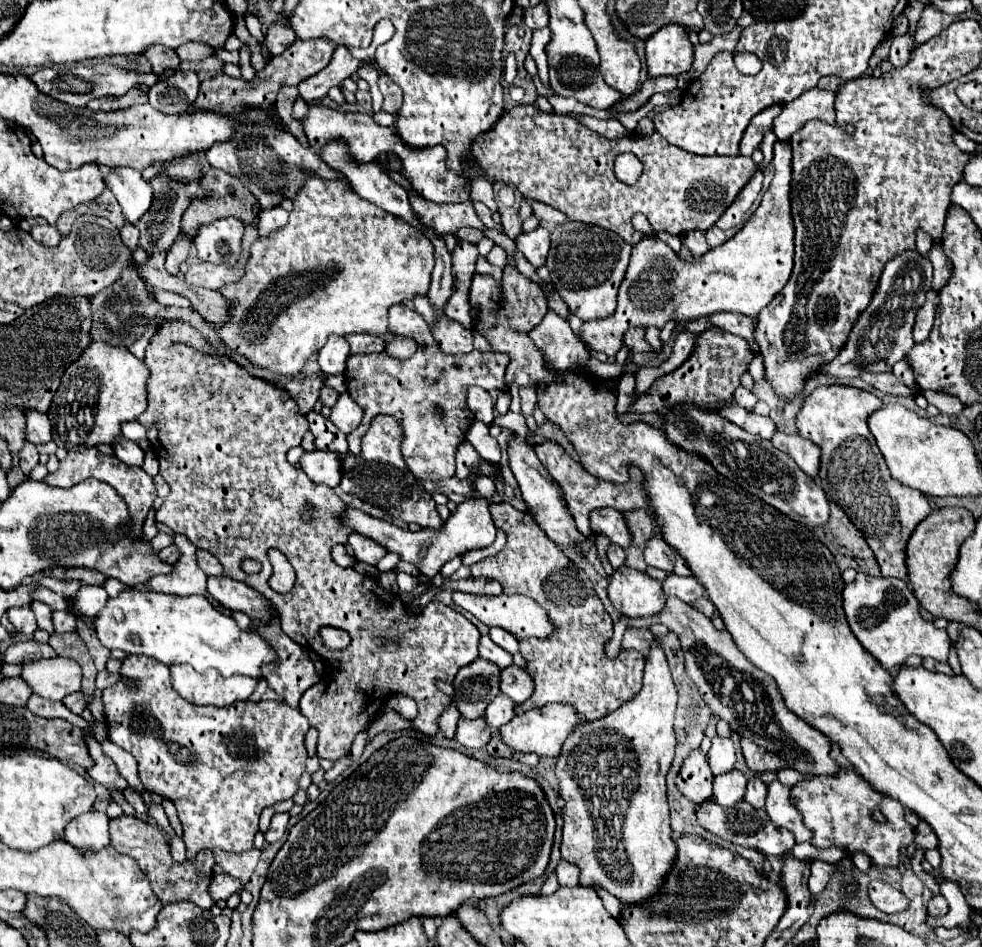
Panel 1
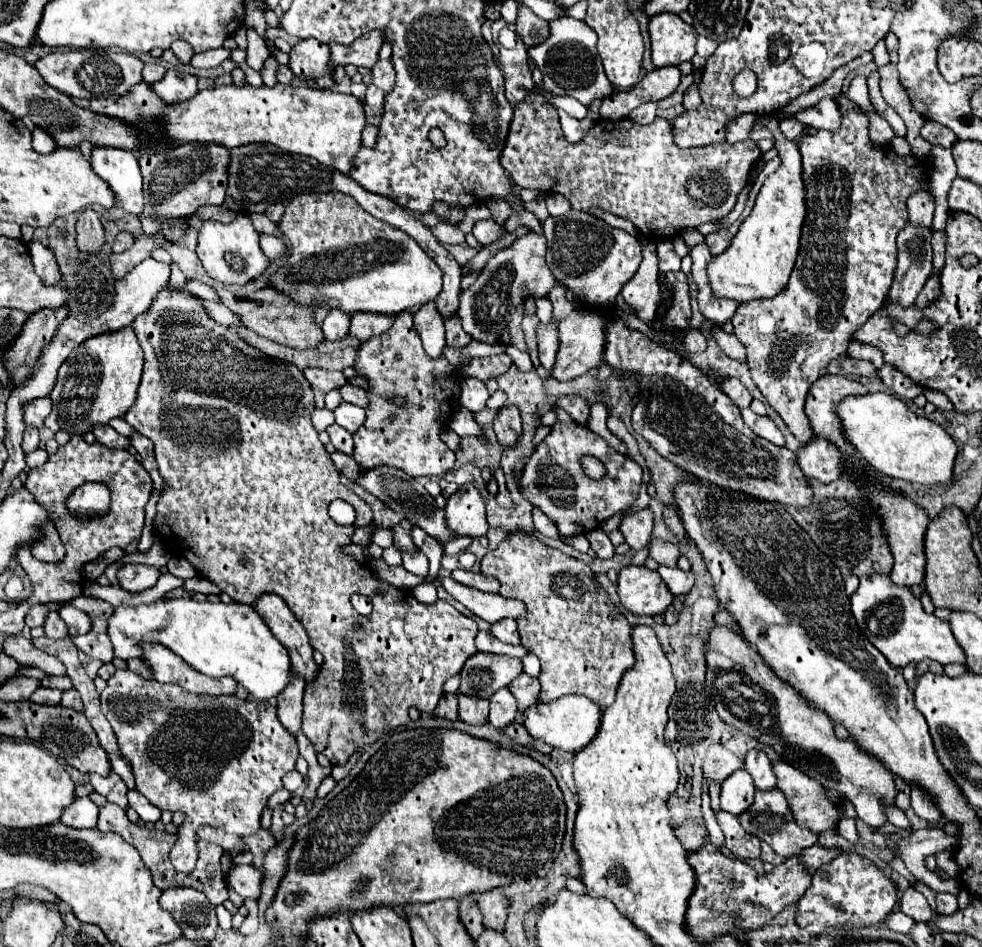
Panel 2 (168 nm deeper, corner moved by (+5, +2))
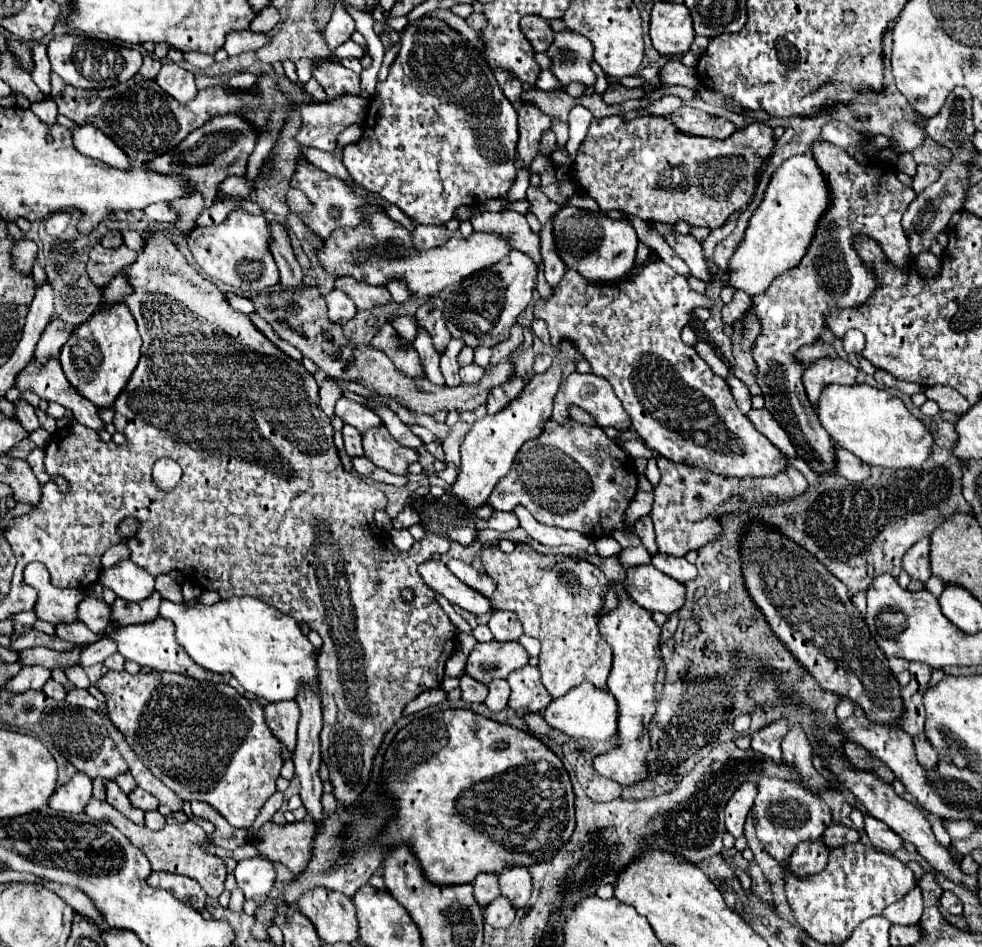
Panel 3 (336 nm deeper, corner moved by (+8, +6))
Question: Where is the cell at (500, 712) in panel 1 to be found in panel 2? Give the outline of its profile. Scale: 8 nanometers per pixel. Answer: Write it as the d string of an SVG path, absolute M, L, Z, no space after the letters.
M501 688L497 690L493 696L493 716L489 712L489 722L495 726L495 728L507 728L515 716L517 716L517 702L513 698L513 694L507 690L507 688Z

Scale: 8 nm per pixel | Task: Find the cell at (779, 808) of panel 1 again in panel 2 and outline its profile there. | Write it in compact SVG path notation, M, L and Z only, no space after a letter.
M779 760L773 766L773 772L777 774L777 788L785 794L797 824L821 834L839 820L841 812L829 798L825 798L821 782L801 774L801 770L785 760Z

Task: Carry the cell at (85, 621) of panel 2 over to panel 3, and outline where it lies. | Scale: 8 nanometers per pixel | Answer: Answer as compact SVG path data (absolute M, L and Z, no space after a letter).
M84 598L78 604L78 620L82 624L86 624L92 632L100 632L106 628L106 624L110 622L110 608L106 602L96 600L96 598Z

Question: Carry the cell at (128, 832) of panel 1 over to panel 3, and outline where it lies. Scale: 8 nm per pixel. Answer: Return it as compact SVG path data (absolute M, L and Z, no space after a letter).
M92 798L88 802L84 812L94 820L106 820L106 822L114 824L138 850L142 850L146 854L154 872L172 872L172 874L182 874L182 876L194 878L200 882L200 886L206 890L206 894L210 898L218 898L224 892L226 866L224 866L222 858L218 858L216 854L212 854L204 848L204 844L208 844L208 838L206 838L206 832L198 824L188 820L186 824L166 824L162 830L154 832L154 830L146 828L144 824L134 824L134 822L126 820L114 806L110 806L108 802L96 800L96 798Z

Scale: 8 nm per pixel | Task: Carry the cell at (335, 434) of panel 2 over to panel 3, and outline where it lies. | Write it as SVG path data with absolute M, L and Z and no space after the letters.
M344 424L342 436L344 436L344 446L346 446L348 456L362 456L364 454L364 450L362 450L362 434L358 430Z

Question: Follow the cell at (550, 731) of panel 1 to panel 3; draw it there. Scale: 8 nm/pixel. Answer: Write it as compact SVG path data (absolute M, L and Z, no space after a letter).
M582 682L580 686L574 686L568 694L564 694L558 700L552 700L542 712L548 726L554 730L560 730L572 740L610 740L616 734L616 702L610 698L608 692L598 690L590 682Z

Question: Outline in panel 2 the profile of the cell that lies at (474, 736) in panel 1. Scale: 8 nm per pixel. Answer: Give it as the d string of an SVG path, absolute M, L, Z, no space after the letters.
M457 694L459 696L459 718L469 722L469 724L483 724L487 720L489 714L489 700L485 698L469 698L465 694Z

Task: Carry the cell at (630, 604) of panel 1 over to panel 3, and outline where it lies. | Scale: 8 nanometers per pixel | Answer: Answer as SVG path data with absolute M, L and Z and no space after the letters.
M630 566L626 572L626 592L648 612L672 614L682 608L686 590L674 578L666 578L654 566Z

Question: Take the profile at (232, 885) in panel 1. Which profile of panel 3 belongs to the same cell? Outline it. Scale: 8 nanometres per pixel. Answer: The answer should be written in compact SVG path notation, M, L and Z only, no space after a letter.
M256 856L256 858L240 860L234 870L234 876L238 888L244 892L244 898L256 900L260 896L266 896L272 890L276 872L266 858Z

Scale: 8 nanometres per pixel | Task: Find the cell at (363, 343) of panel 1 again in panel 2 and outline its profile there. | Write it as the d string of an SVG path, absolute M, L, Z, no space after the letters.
M353 314L351 320L351 334L357 336L361 342L367 342L371 336L383 334L393 324L395 314Z

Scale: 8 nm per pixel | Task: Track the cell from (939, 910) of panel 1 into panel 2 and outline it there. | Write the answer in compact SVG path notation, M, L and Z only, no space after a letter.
M937 894L937 912L939 914L953 914L957 910L957 896L955 894Z

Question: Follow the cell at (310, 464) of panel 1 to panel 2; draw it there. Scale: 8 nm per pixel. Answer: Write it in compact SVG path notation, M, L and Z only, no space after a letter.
M335 452L335 454L331 454L331 460L335 462L337 470L339 470L341 474L345 474L347 478L351 478L351 480L357 480L357 478L361 476L361 472L363 472L363 468L355 462L353 456L347 456L347 454L341 454L341 452Z

